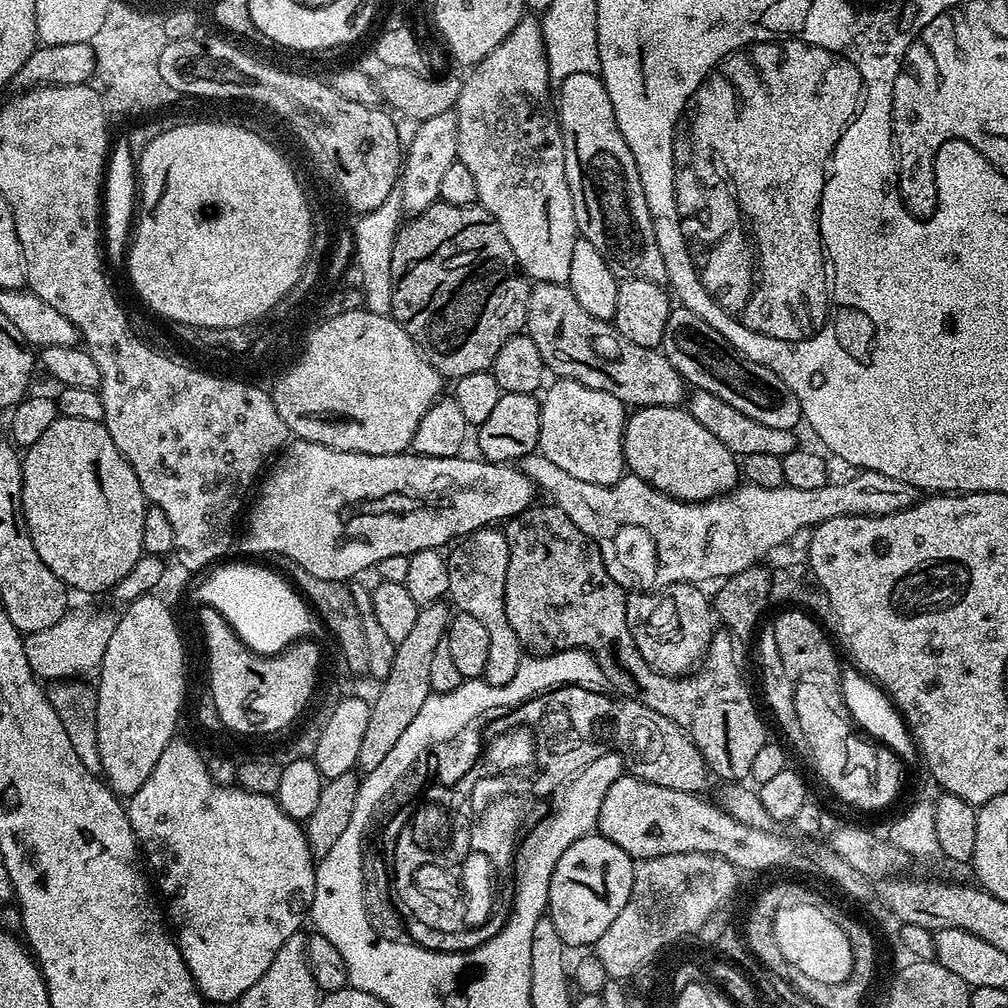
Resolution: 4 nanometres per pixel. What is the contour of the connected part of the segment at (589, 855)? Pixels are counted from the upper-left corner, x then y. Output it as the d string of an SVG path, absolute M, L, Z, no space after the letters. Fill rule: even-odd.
M593 834L578 838L570 850L558 858L558 866L554 866L554 874L550 878L550 894L546 914L554 922L554 930L562 938L562 942L569 948L580 948L583 944L595 945L608 927L617 918L619 911L626 906L630 898L632 883L635 881L636 869L631 856L624 853L619 846L601 834Z

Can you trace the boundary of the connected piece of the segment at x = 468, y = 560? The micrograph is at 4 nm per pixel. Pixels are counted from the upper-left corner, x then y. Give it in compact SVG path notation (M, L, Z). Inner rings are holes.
M489 526L479 528L478 531L463 537L452 550L448 556L448 596L459 611L474 614L474 618L478 618L478 622L482 622L482 626L486 626L486 631L490 634L490 651L486 657L482 679L487 684L506 686L506 682L510 682L510 678L518 674L518 666L522 659L520 639L518 634L514 634L514 626L510 626L510 618L506 618L508 539L499 527Z

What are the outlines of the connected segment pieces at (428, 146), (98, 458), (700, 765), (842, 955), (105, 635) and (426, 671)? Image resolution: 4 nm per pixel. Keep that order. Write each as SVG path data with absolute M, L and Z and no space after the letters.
M452 112L419 121L415 128L416 137L409 146L407 143L406 157L402 162L402 179L398 184L400 201L404 203L404 211L408 214L426 210L440 200L442 178L446 174L446 169L457 163L458 122Z
M58 415L56 420L43 431L42 436L28 446L23 453L22 482L24 485L20 495L20 507L24 526L28 530L28 537L34 542L34 550L38 550L38 558L42 558L42 562L46 562L48 569L69 589L77 588L80 592L104 592L107 588L108 591L115 589L119 580L126 578L126 574L130 574L130 570L134 570L138 558L145 555L142 546L142 518L146 507L144 491L138 482L138 474L134 474L130 462L126 462L126 458L118 450L118 446L114 446L114 438L110 438L103 423L86 422L86 418L66 418Z
M641 711L641 716L632 724L632 737L628 740L626 768L631 775L657 786L671 790L703 793L710 781L708 763L702 758L698 746L670 718L657 712Z
M814 902L811 908L788 908L788 912L780 912L780 920L776 920L778 948L784 948L785 965L797 967L817 982L840 983L853 973L856 957L841 925L832 921L821 908Z
M75 610L65 612L57 624L46 630L33 632L25 639L24 653L32 671L37 677L54 682L59 678L79 677L76 676L79 672L88 672L91 668L92 671L99 669L106 654L106 646L110 646L110 634L114 634L117 619L115 611L100 612L97 616Z
M444 602L421 607L418 618L414 618L414 627L410 629L410 634L406 634L406 638L402 638L402 642L397 644L394 666L388 677L379 685L380 694L376 700L373 699L370 706L370 722L367 723L365 737L362 738L356 759L357 769L361 773L371 774L377 770L398 739L402 738L403 731L414 722L426 698L433 695L430 686L430 665L434 650L438 650L438 646L445 643L448 624L453 615L453 609Z

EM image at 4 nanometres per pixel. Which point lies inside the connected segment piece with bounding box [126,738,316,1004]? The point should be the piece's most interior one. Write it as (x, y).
(238, 875)

